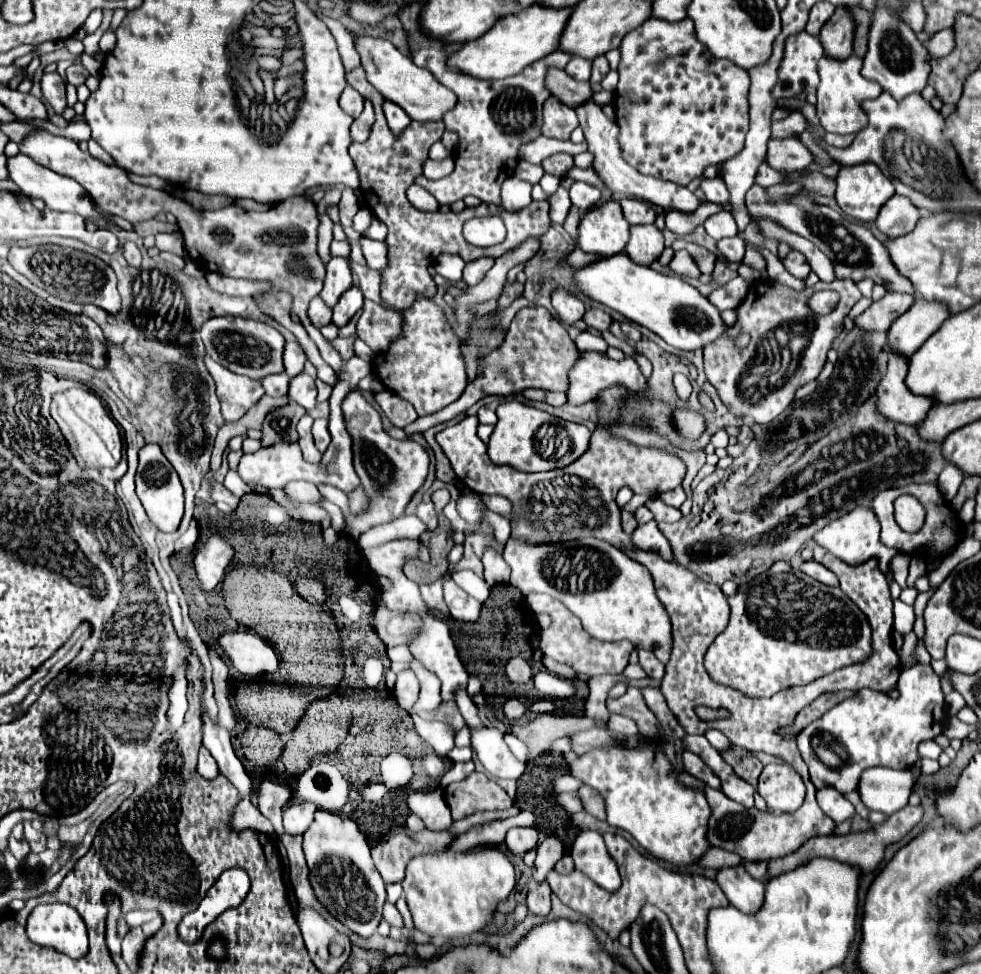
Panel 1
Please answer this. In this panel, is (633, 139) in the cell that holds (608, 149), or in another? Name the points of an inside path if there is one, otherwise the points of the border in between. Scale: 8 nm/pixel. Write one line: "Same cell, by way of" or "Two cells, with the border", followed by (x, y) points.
Two cells, with the border (615, 119), (619, 128), (618, 144), (620, 145), (621, 155), (624, 157), (624, 160), (642, 174), (653, 176), (658, 180), (669, 181)

